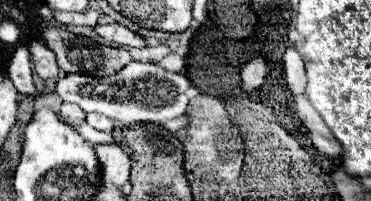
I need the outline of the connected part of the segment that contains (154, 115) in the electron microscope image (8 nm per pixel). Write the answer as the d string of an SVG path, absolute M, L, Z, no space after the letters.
M134 60L128 66L124 66L120 72L116 72L112 76L106 76L102 80L96 80L92 76L82 76L82 74L66 74L56 84L56 92L60 94L60 98L64 102L74 102L84 112L102 114L102 116L114 120L122 128L134 128L136 124L164 124L168 120L174 120L182 114L186 114L186 108L188 108L186 90L188 88L190 88L190 80L186 76L168 72L162 66L152 64L152 62L134 62Z

